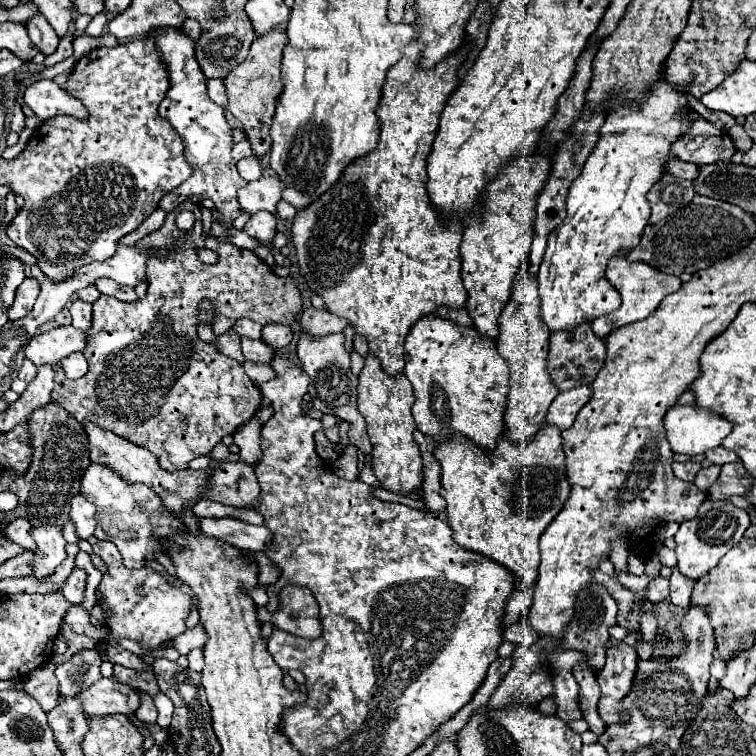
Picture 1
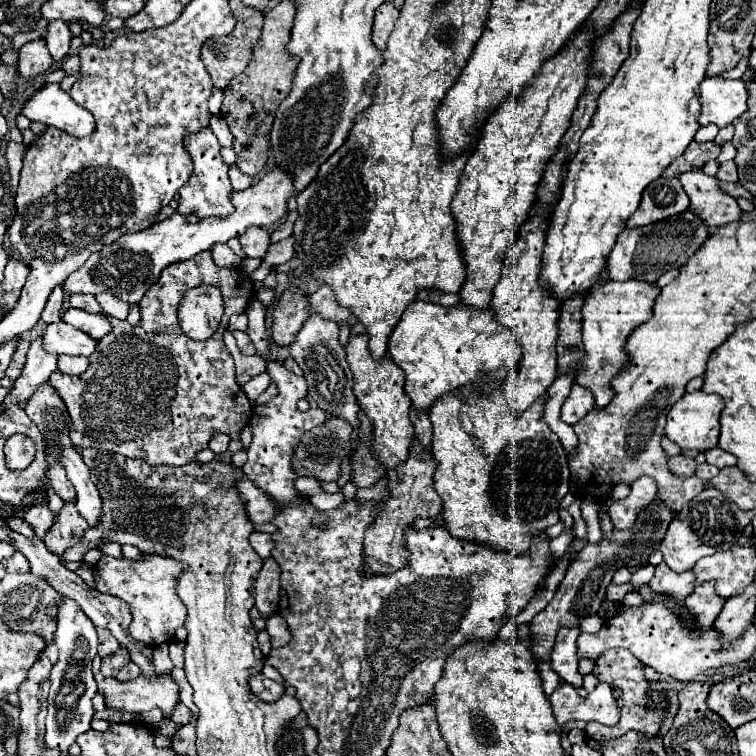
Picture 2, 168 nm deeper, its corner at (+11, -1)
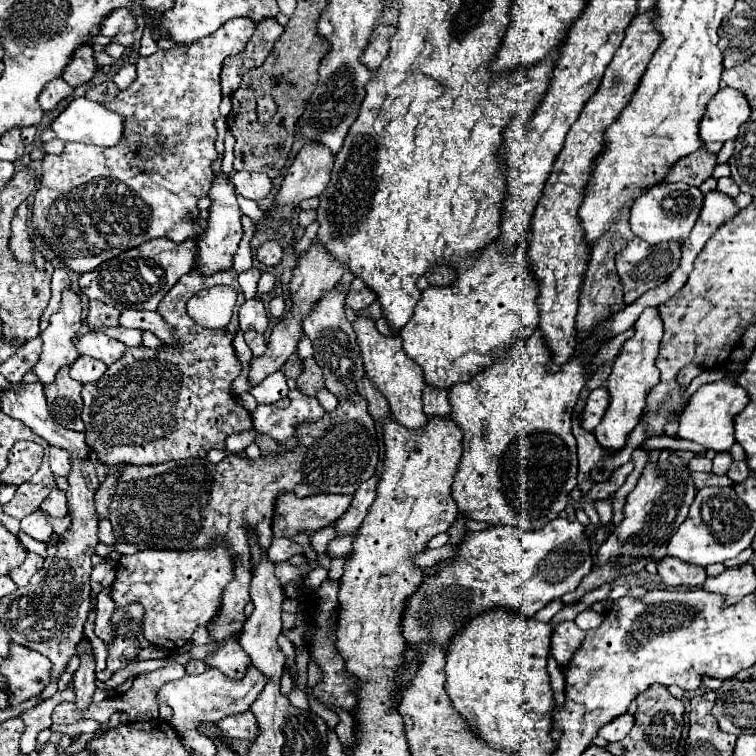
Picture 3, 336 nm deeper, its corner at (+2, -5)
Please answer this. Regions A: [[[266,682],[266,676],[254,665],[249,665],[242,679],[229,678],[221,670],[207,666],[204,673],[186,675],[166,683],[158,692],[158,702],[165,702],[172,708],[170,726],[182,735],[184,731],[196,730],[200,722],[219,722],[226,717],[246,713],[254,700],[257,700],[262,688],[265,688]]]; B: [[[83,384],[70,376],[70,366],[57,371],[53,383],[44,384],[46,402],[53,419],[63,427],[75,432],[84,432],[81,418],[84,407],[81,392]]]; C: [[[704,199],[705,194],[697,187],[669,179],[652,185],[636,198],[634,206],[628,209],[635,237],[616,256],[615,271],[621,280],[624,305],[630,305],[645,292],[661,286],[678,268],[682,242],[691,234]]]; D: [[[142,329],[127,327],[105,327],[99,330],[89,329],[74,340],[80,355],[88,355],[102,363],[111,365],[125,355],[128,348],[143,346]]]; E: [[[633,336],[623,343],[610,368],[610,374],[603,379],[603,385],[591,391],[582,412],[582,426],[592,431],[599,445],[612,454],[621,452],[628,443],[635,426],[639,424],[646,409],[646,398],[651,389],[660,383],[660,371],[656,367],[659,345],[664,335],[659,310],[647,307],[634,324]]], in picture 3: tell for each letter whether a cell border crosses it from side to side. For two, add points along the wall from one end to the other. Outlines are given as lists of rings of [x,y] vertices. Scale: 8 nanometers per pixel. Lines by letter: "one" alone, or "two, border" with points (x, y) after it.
A: one
B: one
C: two, border (635, 237), (651, 244), (668, 240), (681, 242)
D: two, border (97, 330), (120, 340), (127, 348)
E: two, border (603, 384), (608, 391), (609, 401), (602, 418), (592, 431)

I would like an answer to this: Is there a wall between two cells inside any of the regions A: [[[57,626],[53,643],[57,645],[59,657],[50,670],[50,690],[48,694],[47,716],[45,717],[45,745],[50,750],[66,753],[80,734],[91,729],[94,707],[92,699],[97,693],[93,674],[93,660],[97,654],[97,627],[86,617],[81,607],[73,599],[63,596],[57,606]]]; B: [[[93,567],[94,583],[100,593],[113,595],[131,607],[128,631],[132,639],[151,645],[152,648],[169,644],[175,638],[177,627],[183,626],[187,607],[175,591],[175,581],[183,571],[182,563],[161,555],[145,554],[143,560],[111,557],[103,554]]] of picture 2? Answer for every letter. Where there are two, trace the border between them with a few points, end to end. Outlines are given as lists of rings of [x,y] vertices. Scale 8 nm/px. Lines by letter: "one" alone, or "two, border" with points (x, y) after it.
A: one
B: one

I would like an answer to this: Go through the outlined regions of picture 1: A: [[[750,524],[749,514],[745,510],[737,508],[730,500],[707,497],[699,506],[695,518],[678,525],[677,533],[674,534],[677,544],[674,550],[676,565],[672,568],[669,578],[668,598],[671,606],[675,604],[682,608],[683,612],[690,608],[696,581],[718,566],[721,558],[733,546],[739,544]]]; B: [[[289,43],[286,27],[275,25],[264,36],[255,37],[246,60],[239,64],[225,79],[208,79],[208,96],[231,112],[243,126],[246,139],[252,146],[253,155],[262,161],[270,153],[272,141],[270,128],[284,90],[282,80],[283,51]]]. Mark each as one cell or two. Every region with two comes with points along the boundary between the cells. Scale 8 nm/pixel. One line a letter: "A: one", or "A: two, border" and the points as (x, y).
A: two, border (676, 564), (680, 573), (686, 577), (691, 577), (695, 581)
B: two, border (224, 79), (223, 84), (227, 97), (226, 108)

